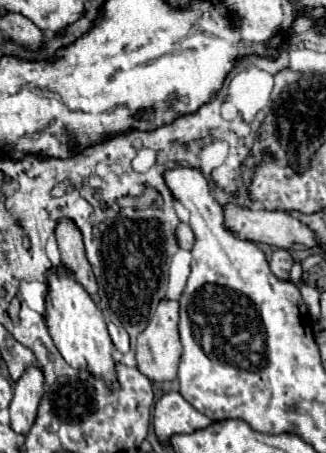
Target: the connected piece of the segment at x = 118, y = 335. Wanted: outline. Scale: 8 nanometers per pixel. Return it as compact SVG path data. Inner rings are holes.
M107 323L107 327L109 327L109 335L113 339L115 349L121 351L121 353L127 353L129 351L129 335L127 335L127 331L123 331L123 327L117 327L113 323Z

